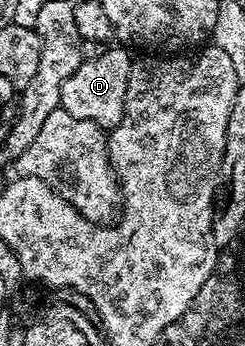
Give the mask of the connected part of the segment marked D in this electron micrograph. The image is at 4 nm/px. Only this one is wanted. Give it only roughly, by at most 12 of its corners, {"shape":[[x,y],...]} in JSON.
{"shape":[[124,45],[82,60],[61,109],[102,128],[125,114],[134,63]]}

